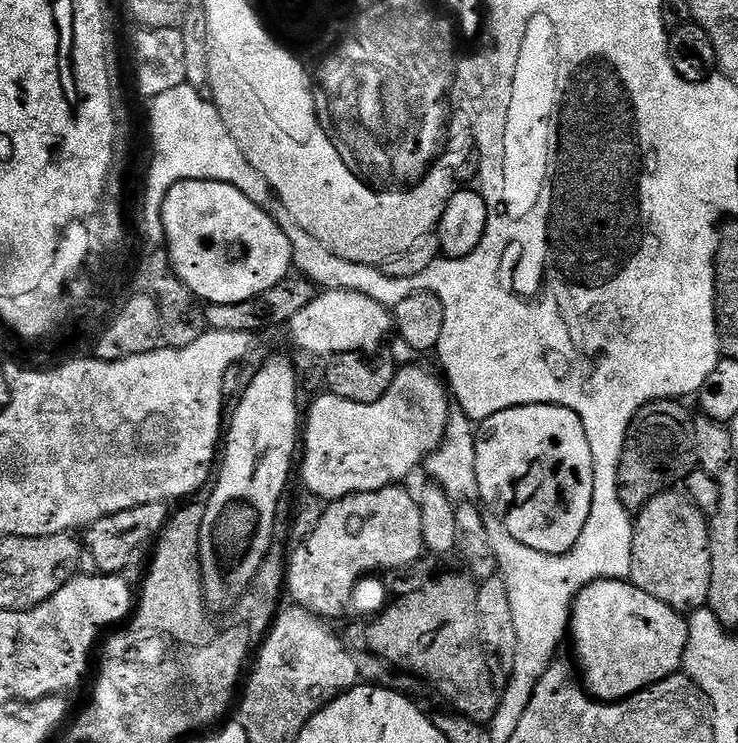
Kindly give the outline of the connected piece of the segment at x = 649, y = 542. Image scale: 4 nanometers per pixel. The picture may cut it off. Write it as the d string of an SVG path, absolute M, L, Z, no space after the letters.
M669 490L662 492L654 498L650 498L650 502L646 502L646 506L635 513L632 525L632 574L630 580L631 583L638 586L638 590L646 590L646 594L658 598L658 602L666 602L666 606L670 606L681 614L696 612L699 608L703 609L707 605L708 595L710 594L710 530L708 529L708 516L691 500L687 491Z

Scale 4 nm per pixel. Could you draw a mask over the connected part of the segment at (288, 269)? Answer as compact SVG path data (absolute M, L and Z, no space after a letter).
M187 180L186 182L178 182L178 186L174 186L170 190L170 194L166 194L166 202L162 206L162 226L164 227L164 244L166 245L167 259L170 261L170 268L172 260L171 271L188 287L189 293L200 302L207 302L208 304L246 302L250 298L254 298L258 294L278 286L278 282L287 280L294 268L292 251L290 250L290 238L286 238L286 234L282 234L278 222L274 218L270 218L270 214L266 214L266 210L262 210L257 204L250 202L250 198L246 198L246 194L242 194L242 190L217 180Z

